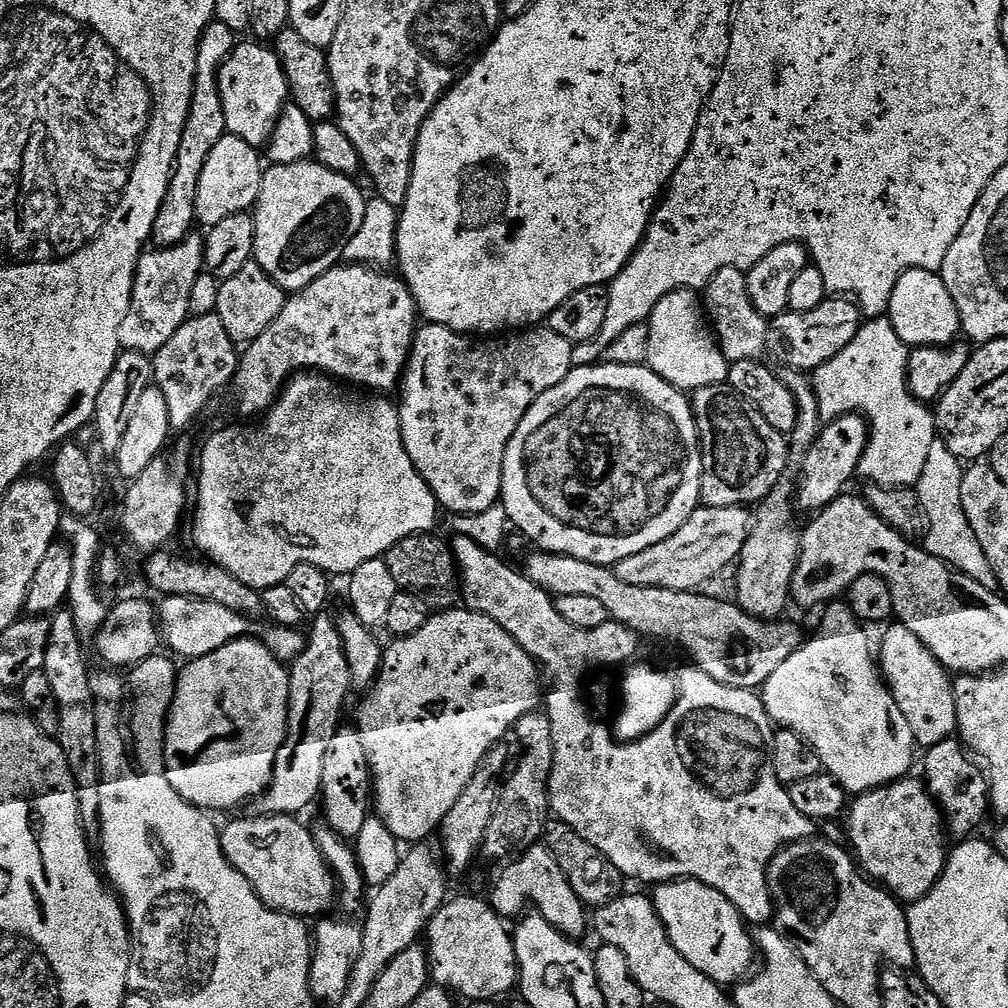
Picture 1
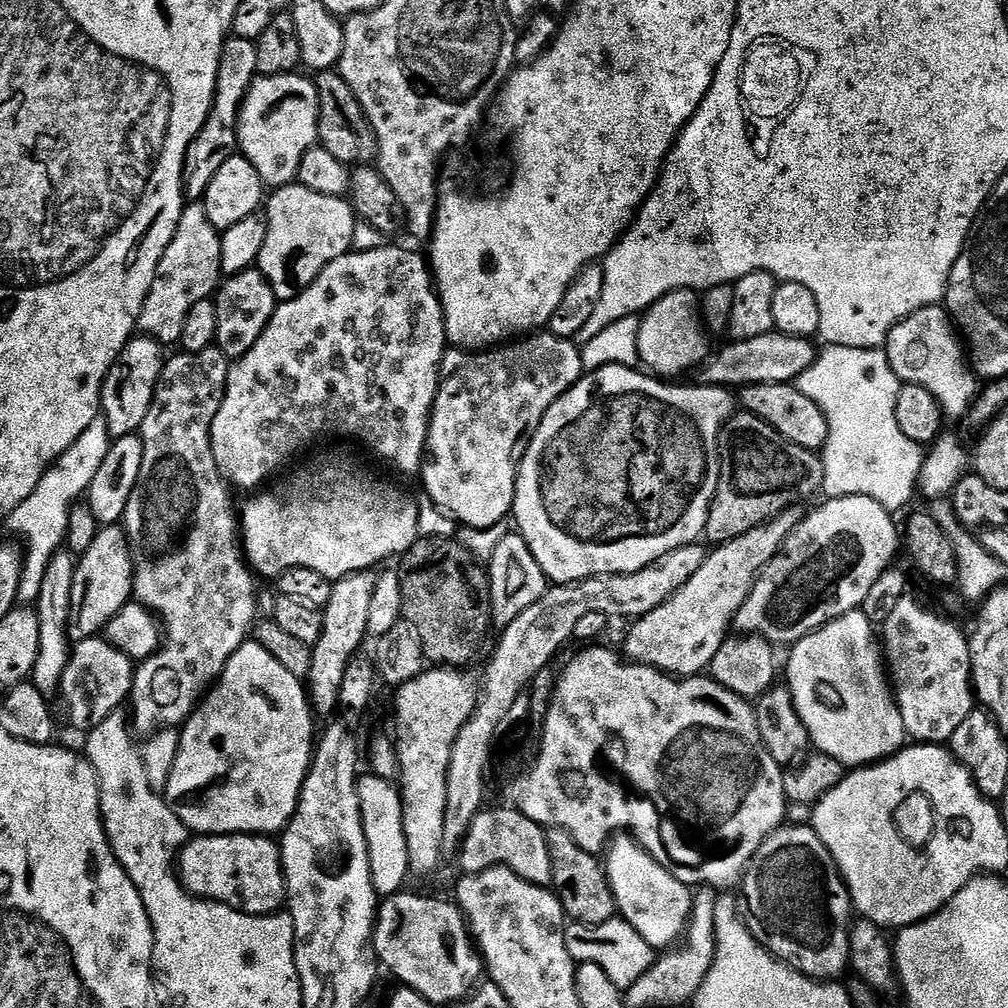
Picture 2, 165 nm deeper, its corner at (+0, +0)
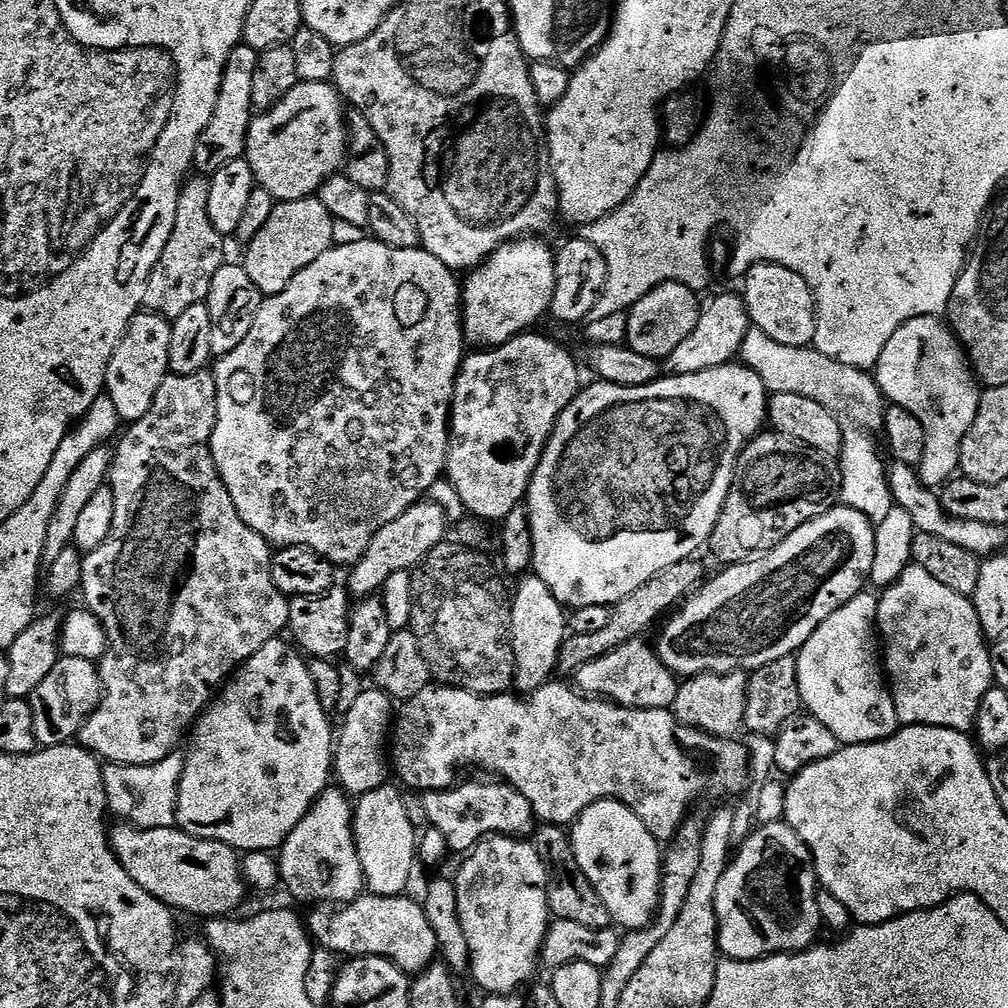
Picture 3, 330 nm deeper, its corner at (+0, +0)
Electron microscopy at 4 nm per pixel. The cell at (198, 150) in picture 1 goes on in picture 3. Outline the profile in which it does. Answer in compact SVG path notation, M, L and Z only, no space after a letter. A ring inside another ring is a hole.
M243 42L237 44L230 54L222 74L222 86L218 94L218 102L214 106L214 114L196 143L194 168L197 173L217 172L222 170L222 166L241 159L245 155L248 147L248 127L251 126L254 115L252 106L254 70L258 70L259 61L260 53Z

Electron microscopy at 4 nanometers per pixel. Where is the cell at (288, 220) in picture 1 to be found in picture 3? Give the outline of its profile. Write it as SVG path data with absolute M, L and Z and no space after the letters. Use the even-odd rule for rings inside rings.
M319 198L286 200L275 205L269 221L247 243L248 253L242 257L245 270L265 297L277 296L302 269L310 266L323 252L333 247L334 226L330 210Z

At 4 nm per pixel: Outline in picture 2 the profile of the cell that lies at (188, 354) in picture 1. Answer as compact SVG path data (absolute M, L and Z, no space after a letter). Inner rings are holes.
M215 346L201 352L180 350L177 353L177 356L169 355L164 361L164 369L160 371L160 381L156 384L156 393L152 395L152 405L138 433L144 447L142 464L141 469L138 470L138 482L134 482L134 490L130 494L130 502L126 502L126 510L122 521L124 533L128 537L128 545L131 548L132 590L135 599L143 604L149 612L155 614L162 625L160 649L153 656L148 656L145 660L139 661L132 677L132 695L130 697L132 716L130 715L130 724L140 734L155 734L166 728L176 728L183 725L184 721L196 711L197 704L204 699L212 685L220 679L220 676L224 673L224 667L230 662L230 658L249 639L250 633L253 631L253 625L258 620L258 615L256 615L257 577L245 557L242 547L242 532L238 527L238 512L237 509L236 512L232 509L232 500L228 497L230 488L224 477L220 475L218 462L214 462L214 450L212 449L212 423L218 414L218 406L222 406L230 361Z

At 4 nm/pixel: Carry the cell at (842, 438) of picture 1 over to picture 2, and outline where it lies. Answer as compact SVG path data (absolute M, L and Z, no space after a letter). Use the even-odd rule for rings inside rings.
M793 506L767 524L742 534L725 544L718 544L704 557L704 561L688 581L668 600L639 617L624 640L623 655L629 661L649 664L669 676L683 678L701 675L730 636L730 625L736 611L750 594L752 582L780 551L784 539L802 519L799 507Z

